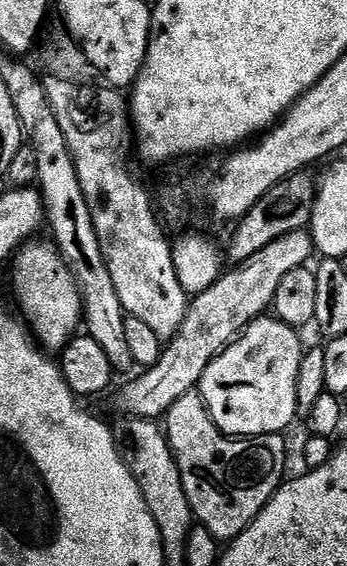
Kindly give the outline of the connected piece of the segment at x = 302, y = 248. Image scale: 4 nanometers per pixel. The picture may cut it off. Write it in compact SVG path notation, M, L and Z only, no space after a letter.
M309 230L284 233L284 237L272 241L272 245L264 245L264 249L260 249L260 253L256 253L245 263L231 266L231 271L229 268L212 286L199 295L193 296L190 299L190 308L186 311L184 325L174 334L174 338L165 344L166 352L155 361L154 368L144 372L139 379L131 378L126 381L131 381L131 383L124 384L115 393L114 407L119 411L117 414L128 419L161 420L166 411L172 409L172 405L176 405L176 401L180 401L180 397L184 397L184 393L195 390L201 384L204 369L208 369L208 365L213 359L223 349L229 347L246 330L247 325L253 319L265 316L271 310L276 293L280 289L280 281L284 281L284 277L288 277L288 273L303 270L309 264L306 262L312 257L315 258L315 255L316 246Z

